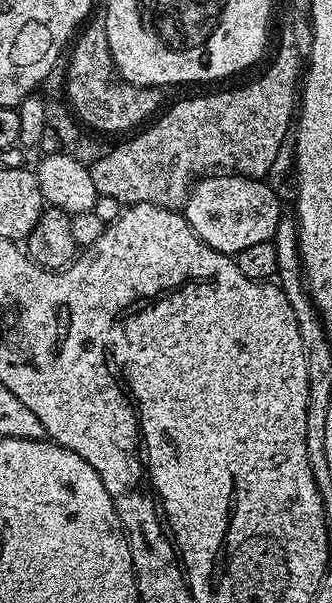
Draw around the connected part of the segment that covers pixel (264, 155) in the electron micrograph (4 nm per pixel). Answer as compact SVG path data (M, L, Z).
M290 33L283 35L281 48L278 49L273 64L254 83L237 87L234 91L217 91L214 95L181 99L169 112L166 110L156 121L150 122L144 129L129 137L134 139L129 139L118 147L110 146L105 154L99 157L99 161L89 167L97 194L115 197L115 201L123 205L150 203L175 211L184 208L189 188L210 173L232 173L245 175L249 179L264 180L279 154L280 147L290 138L295 112L299 107L299 80L303 75L303 57L296 48L295 37Z

